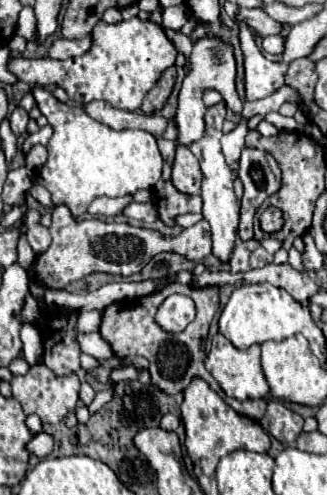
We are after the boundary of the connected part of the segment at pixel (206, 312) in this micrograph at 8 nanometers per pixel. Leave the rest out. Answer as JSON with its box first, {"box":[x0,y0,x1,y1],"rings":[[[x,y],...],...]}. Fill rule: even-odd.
{"box":[101,284,267,422],"rings":[[[169,284],[165,286],[161,292],[157,294],[147,294],[145,298],[141,300],[135,300],[135,302],[123,302],[123,304],[113,304],[109,308],[103,310],[103,320],[101,320],[101,336],[105,336],[105,340],[109,342],[109,346],[113,348],[115,356],[117,358],[123,358],[123,356],[145,356],[151,366],[149,366],[149,372],[151,372],[151,382],[153,386],[157,386],[159,390],[163,390],[165,394],[179,394],[183,392],[189,382],[193,378],[203,378],[213,392],[217,392],[235,412],[259,422],[265,414],[265,408],[267,408],[267,402],[265,400],[245,400],[243,404],[235,398],[229,398],[221,388],[219,384],[215,382],[215,378],[207,372],[205,368],[206,352],[203,350],[203,342],[208,338],[209,324],[211,324],[211,318],[215,316],[215,312],[219,310],[219,288],[217,286],[209,286],[209,288],[193,288],[193,286],[183,284]],[[171,294],[185,294],[189,296],[195,306],[197,306],[197,320],[193,320],[183,332],[165,332],[157,322],[155,322],[155,312],[157,312],[157,306]]]}

